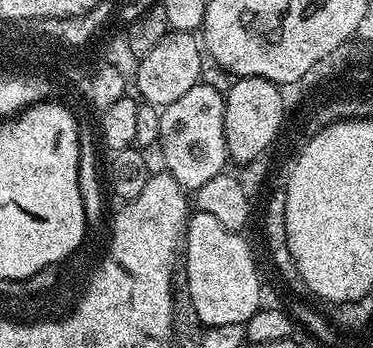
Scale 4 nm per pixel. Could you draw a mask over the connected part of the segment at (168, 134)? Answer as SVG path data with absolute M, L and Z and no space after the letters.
M200 84L159 110L157 150L163 153L166 173L171 174L184 191L193 192L228 169L223 100L224 95L217 87Z

